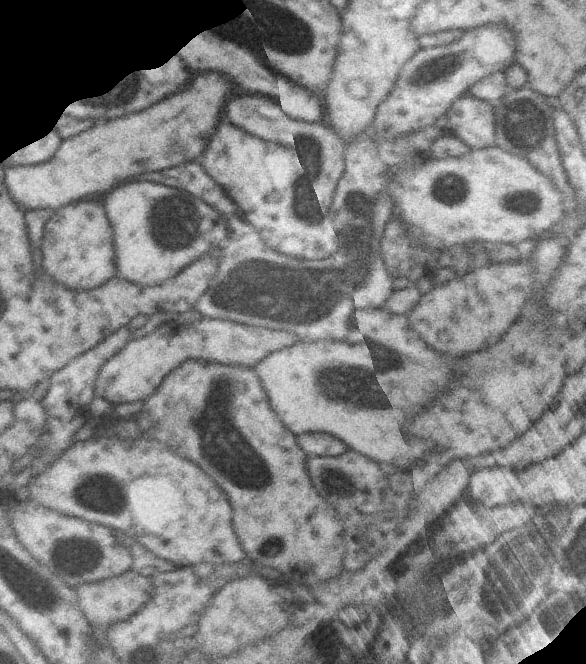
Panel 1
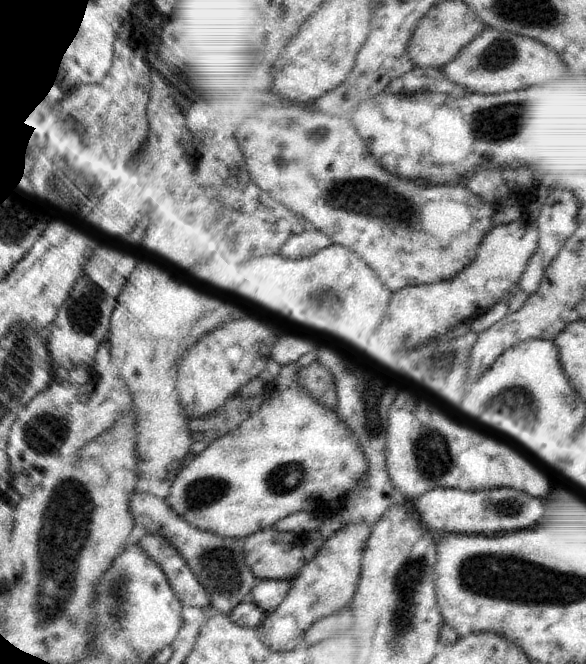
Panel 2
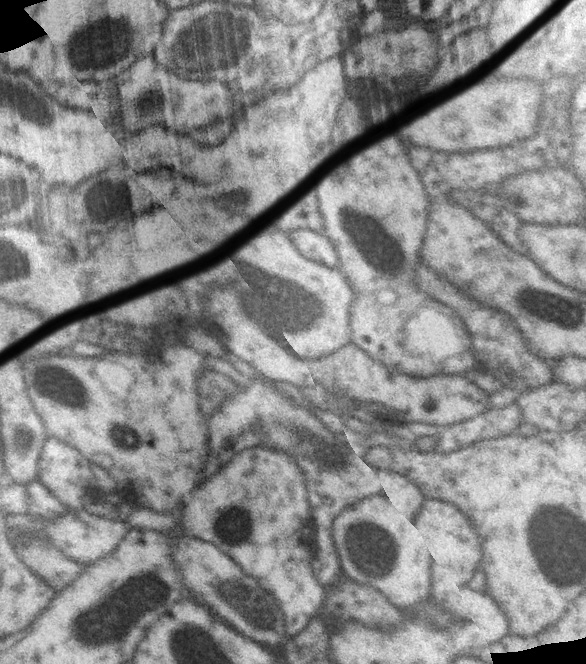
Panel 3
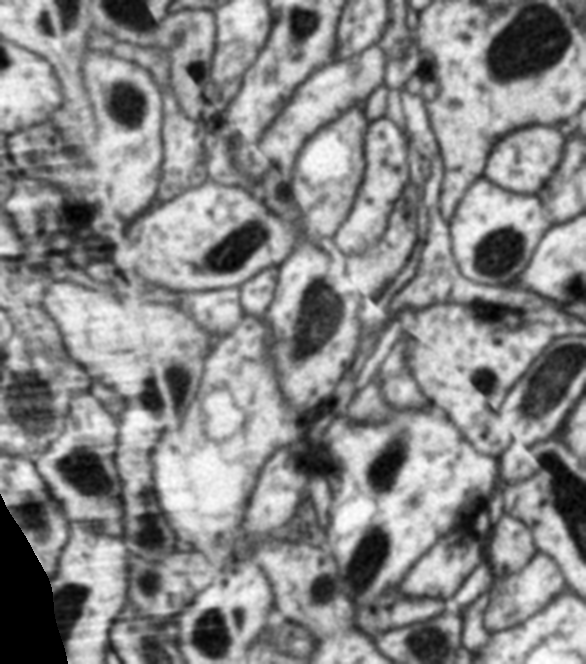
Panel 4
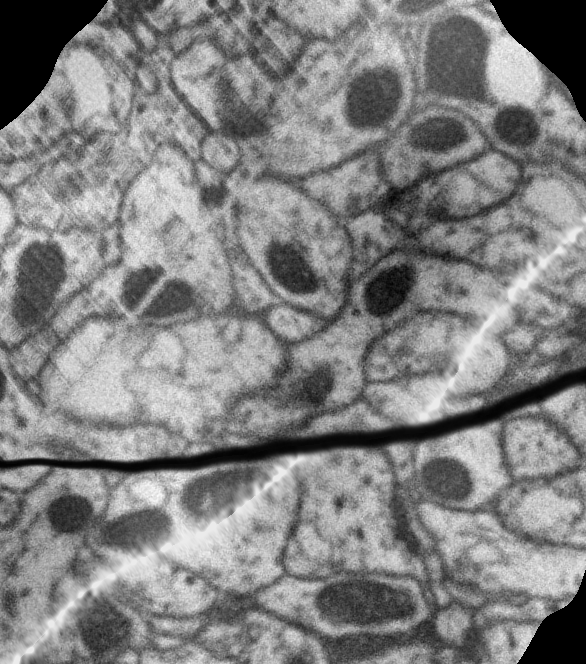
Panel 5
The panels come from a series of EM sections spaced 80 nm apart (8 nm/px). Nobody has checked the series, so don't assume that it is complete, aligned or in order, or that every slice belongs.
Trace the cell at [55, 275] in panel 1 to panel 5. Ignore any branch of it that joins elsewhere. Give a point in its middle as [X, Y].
[533, 447]

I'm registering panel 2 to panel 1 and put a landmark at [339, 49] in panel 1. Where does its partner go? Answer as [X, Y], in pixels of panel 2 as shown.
[429, 576]

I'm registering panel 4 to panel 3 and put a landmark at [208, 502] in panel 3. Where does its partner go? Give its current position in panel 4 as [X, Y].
[478, 426]

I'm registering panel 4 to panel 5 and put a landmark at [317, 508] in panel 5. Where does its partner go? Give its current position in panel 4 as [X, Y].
[460, 399]

